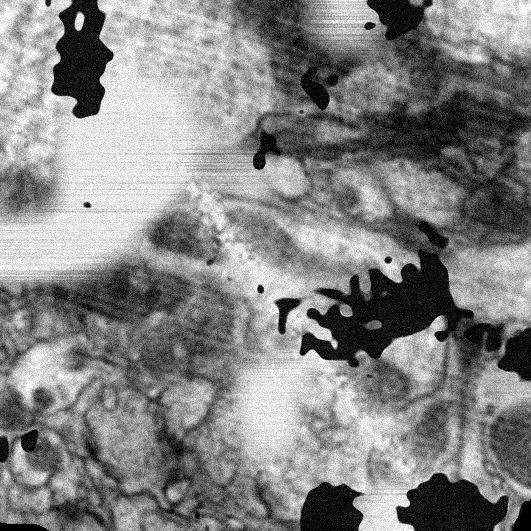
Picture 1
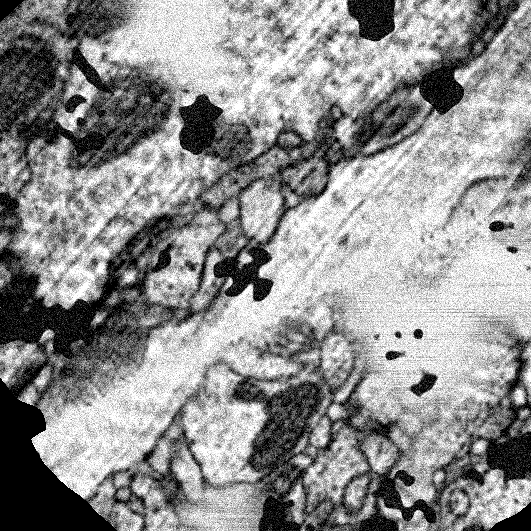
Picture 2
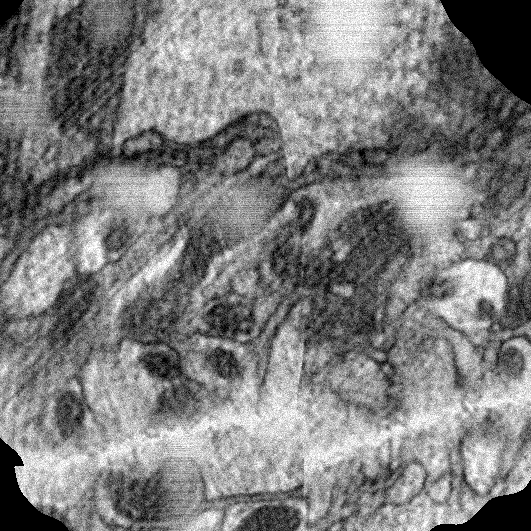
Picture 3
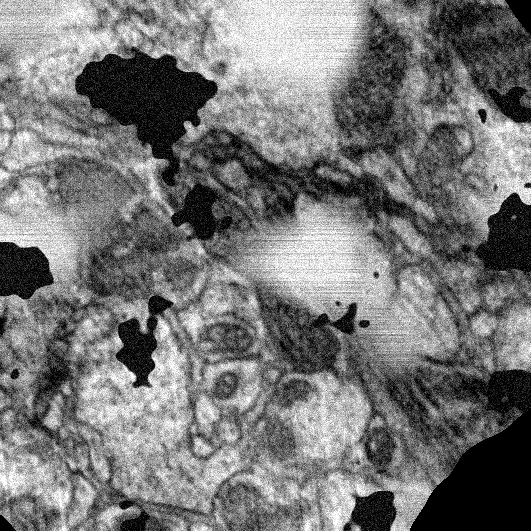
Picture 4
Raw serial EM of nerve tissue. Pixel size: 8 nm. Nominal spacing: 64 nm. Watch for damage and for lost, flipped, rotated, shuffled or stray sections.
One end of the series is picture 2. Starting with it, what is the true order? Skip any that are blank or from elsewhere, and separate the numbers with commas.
2, 1, 3, 4

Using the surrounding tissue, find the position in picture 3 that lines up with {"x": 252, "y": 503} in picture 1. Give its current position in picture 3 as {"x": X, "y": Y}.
{"x": 317, "y": 503}

